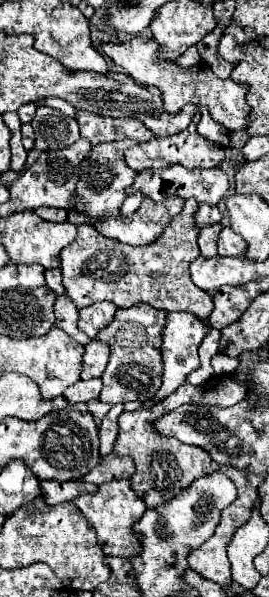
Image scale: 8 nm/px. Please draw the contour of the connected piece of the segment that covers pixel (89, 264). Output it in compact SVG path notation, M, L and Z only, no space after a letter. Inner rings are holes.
M186 199L182 213L174 217L174 221L166 227L164 235L158 241L144 247L132 247L116 239L102 237L92 223L78 225L76 239L60 253L62 277L60 277L60 269L48 269L46 285L56 295L68 293L68 297L78 309L98 301L112 301L118 307L134 307L138 303L148 303L168 313L188 311L196 315L200 321L208 323L208 317L214 309L212 297L192 283L188 267L196 257L200 257L200 252L202 256L208 258L217 255L216 239L224 227L217 223L200 230L194 221L196 211L198 211L198 201ZM198 231L200 231L199 237Z

